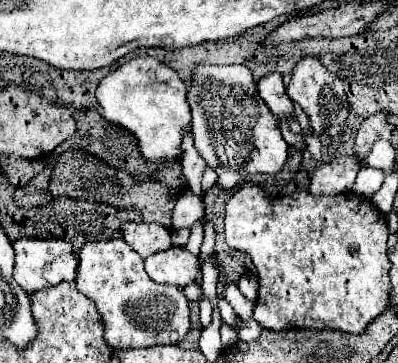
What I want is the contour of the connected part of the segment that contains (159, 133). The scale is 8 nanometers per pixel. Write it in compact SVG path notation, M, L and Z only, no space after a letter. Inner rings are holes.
M154 56L132 58L130 62L122 64L114 72L110 72L96 88L96 98L102 106L102 116L108 122L116 122L116 124L124 126L126 130L130 130L136 136L140 154L146 162L180 160L180 144L182 144L184 134L190 130L190 106L186 102L186 94L188 94L188 90L186 90L186 84L180 80L180 76L172 68L160 64Z

